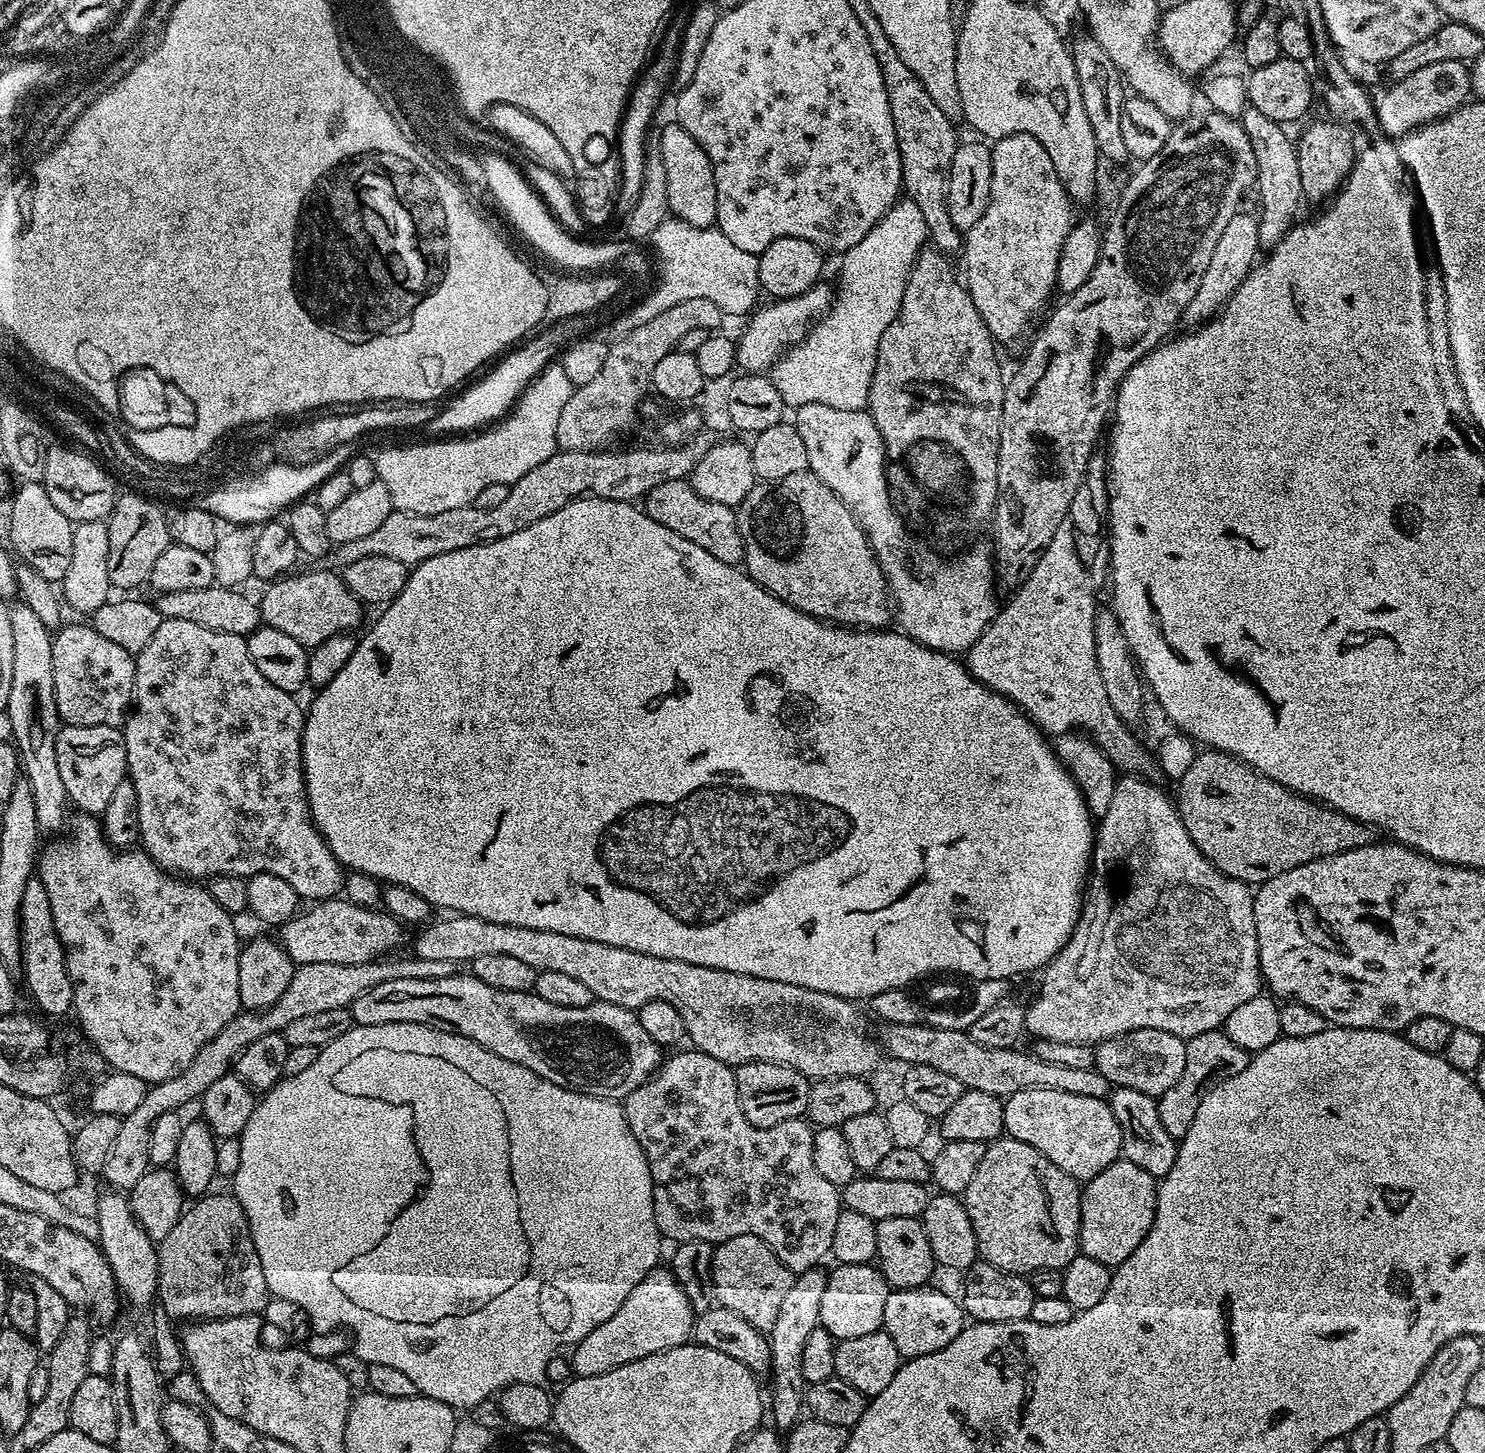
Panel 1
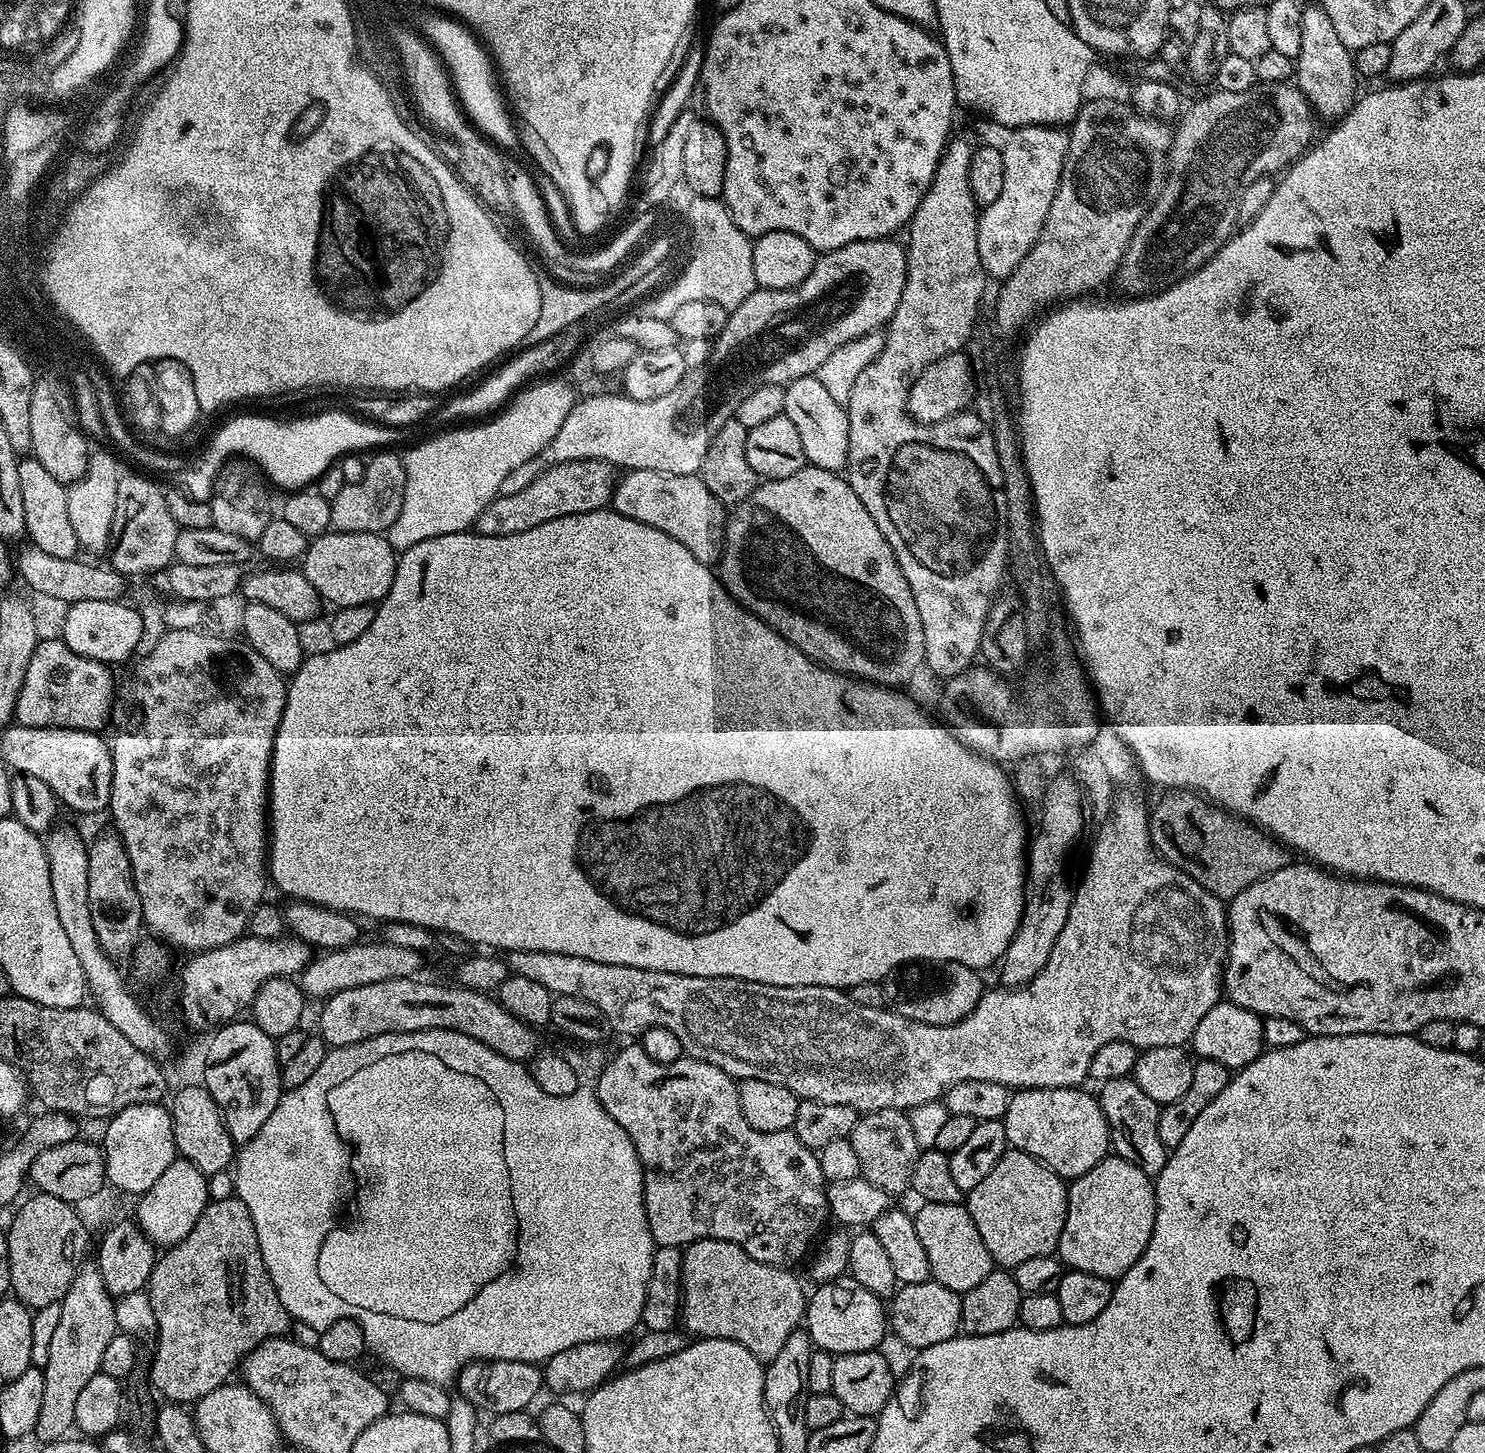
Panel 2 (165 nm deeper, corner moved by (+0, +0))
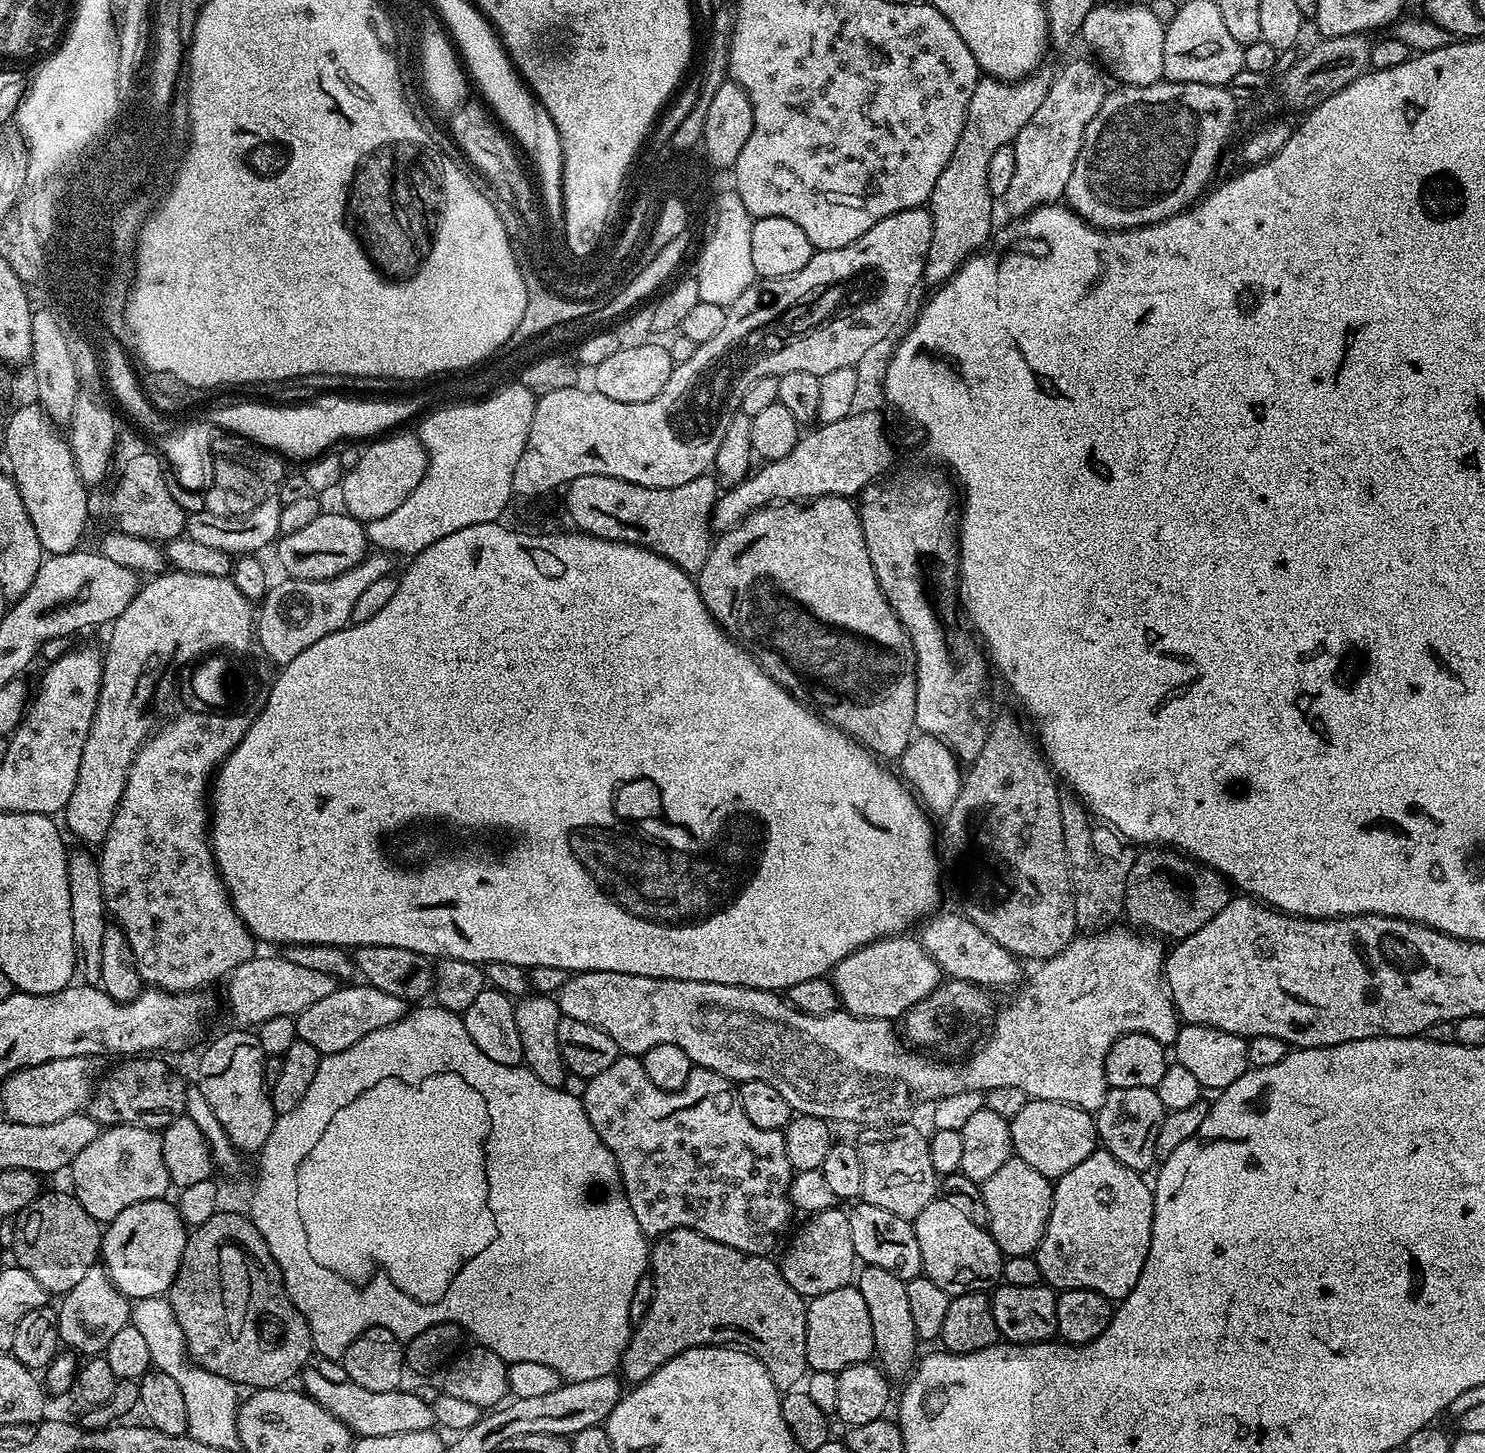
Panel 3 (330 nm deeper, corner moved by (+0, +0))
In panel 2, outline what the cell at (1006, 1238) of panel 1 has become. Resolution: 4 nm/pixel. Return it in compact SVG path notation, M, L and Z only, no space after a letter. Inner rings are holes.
M1009 1147L1002 1158L998 1158L994 1170L966 1194L966 1207L993 1261L1001 1269L1011 1270L1018 1262L1056 1252L1066 1222L1068 1184L1065 1177L1047 1168L1041 1160Z

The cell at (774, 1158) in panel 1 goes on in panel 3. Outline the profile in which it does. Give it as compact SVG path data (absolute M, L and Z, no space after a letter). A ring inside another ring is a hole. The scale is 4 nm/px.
M622 1054L614 1062L614 1066L602 1070L602 1074L591 1077L585 1084L588 1085L585 1086L584 1092L582 1091L582 1099L586 1118L590 1118L590 1126L598 1130L598 1138L602 1138L602 1142L606 1142L606 1146L615 1154L620 1167L620 1181L624 1183L624 1193L630 1202L630 1210L634 1210L634 1218L638 1218L638 1226L645 1236L655 1238L675 1228L689 1228L698 1230L698 1234L706 1234L706 1238L714 1238L714 1242L734 1246L734 1250L742 1250L755 1256L771 1253L770 1250L775 1246L776 1239L783 1234L788 1219L794 1216L792 1200L788 1197L788 1187L792 1184L794 1173L786 1158L783 1131L758 1130L758 1126L754 1126L754 1122L746 1118L746 1110L742 1110L740 1093L733 1081L714 1070L696 1066L693 1067L690 1078L686 1078L686 1086L682 1086L682 1090L677 1092L658 1090L658 1086L654 1086L654 1082L646 1078L643 1059Z

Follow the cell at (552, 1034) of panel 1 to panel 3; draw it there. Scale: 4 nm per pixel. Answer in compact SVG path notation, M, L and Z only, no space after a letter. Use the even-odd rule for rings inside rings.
M367 982L356 983L336 987L326 994L326 998L314 1002L314 1006L295 1017L297 1037L314 1046L321 1057L350 1050L350 1046L362 1042L366 1034L374 1034L374 1030L382 1030L382 1026L390 1026L406 1015L406 1001L402 998L394 998L394 994L386 994L386 990L371 988Z

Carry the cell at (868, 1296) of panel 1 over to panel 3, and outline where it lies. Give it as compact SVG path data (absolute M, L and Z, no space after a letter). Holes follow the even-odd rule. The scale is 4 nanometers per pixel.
M847 1286L807 1301L806 1358L813 1372L840 1372L851 1364L873 1359L874 1330L870 1326L870 1310L866 1310L860 1289Z

